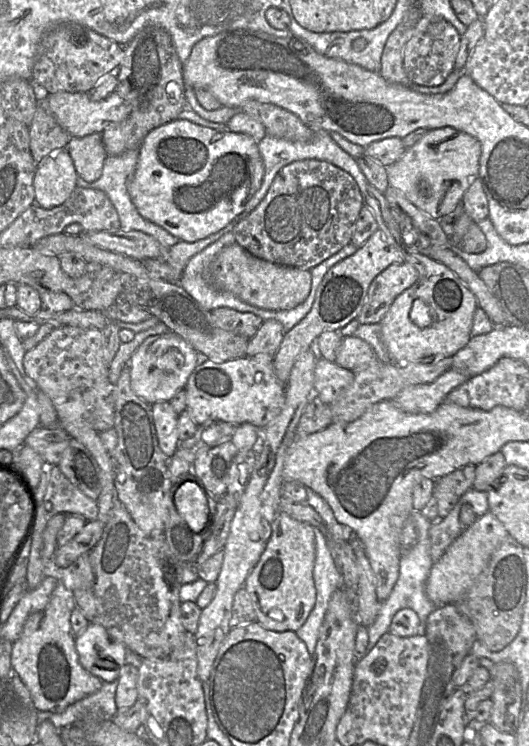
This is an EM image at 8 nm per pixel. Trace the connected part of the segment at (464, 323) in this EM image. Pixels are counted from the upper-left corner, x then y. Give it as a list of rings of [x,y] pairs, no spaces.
[[[368,185],[363,199],[364,207],[372,212],[377,227],[385,234],[388,244],[401,252],[406,263],[418,272],[417,281],[394,300],[380,321],[381,341],[391,361],[408,365],[421,363],[421,359],[425,357],[452,358],[471,339],[473,317],[478,308],[476,297],[450,269],[428,256],[413,253],[403,242],[402,230],[393,217],[384,193]]]

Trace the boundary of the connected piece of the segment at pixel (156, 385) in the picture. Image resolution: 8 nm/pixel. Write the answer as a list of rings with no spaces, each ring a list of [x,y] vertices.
[[[172,331],[145,338],[129,360],[131,388],[134,393],[149,404],[169,402],[175,394],[184,389],[190,374],[197,366],[197,351],[181,336]]]

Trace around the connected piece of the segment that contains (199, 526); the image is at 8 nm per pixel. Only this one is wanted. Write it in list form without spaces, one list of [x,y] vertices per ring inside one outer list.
[[[186,481],[173,494],[175,508],[195,532],[202,531],[207,521],[208,501],[203,487]]]

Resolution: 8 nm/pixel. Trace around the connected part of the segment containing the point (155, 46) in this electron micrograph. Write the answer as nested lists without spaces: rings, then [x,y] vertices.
[[[156,25],[146,26],[123,46],[124,57],[115,91],[130,105],[131,112],[125,120],[109,124],[101,132],[107,156],[140,149],[146,135],[154,128],[177,119],[185,104],[183,64],[165,29]]]

